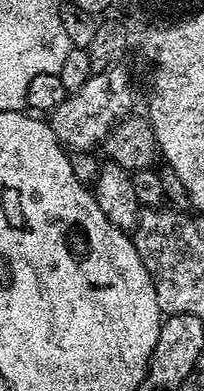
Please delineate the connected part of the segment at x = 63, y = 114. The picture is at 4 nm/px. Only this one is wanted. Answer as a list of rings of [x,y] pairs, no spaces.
[[[119,63],[101,73],[93,73],[86,79],[86,83],[82,83],[82,87],[78,87],[78,91],[69,93],[68,98],[50,114],[54,135],[65,149],[92,151],[103,146],[105,139],[112,134],[113,127],[133,112],[136,89],[132,86],[132,77],[124,65],[126,64]]]

